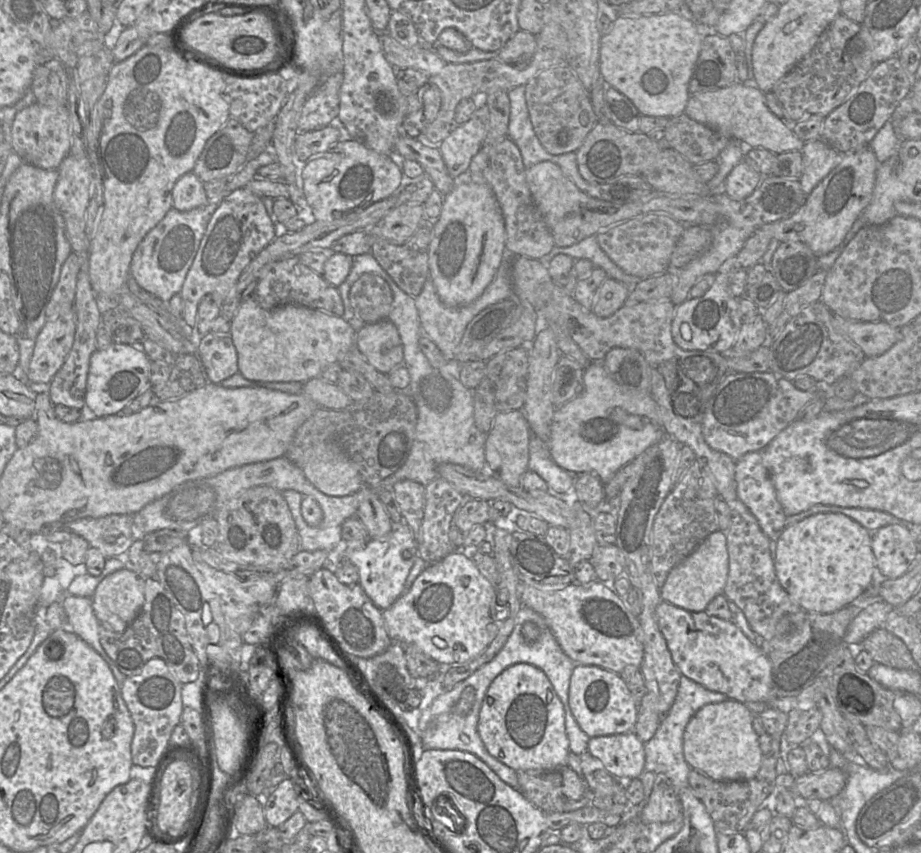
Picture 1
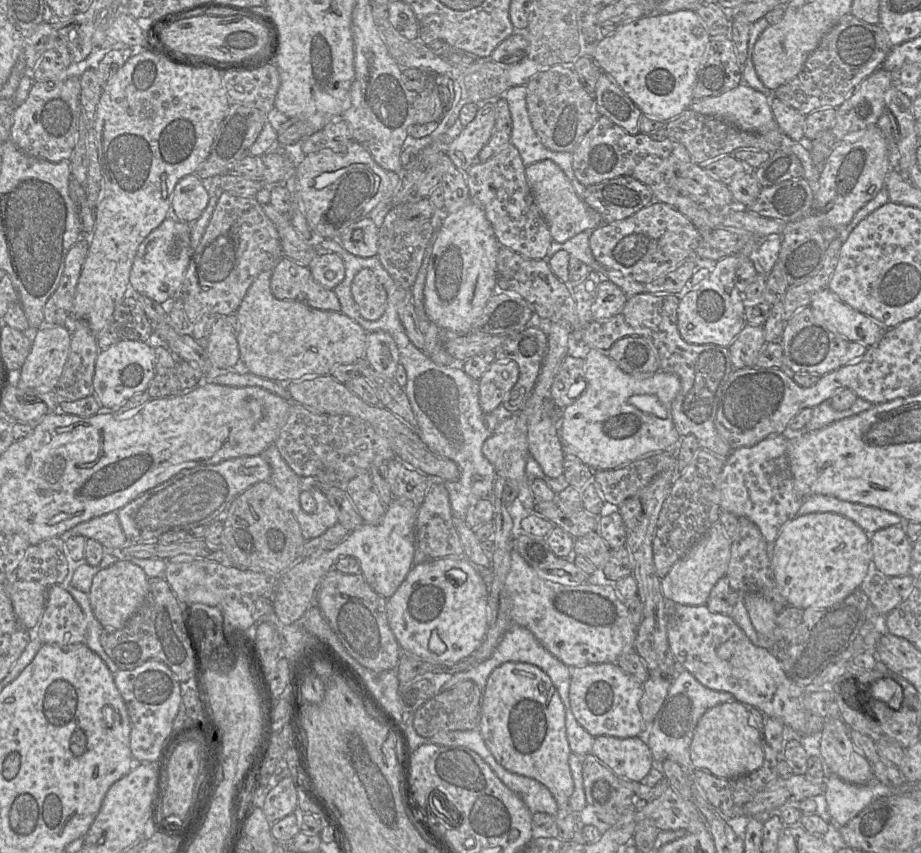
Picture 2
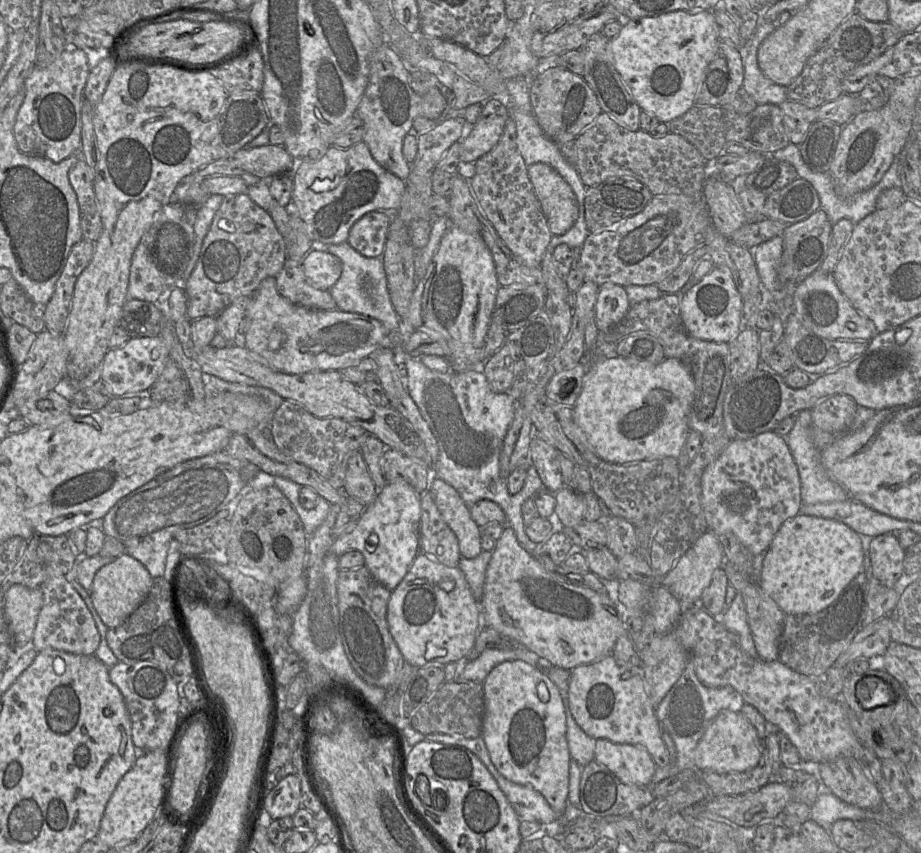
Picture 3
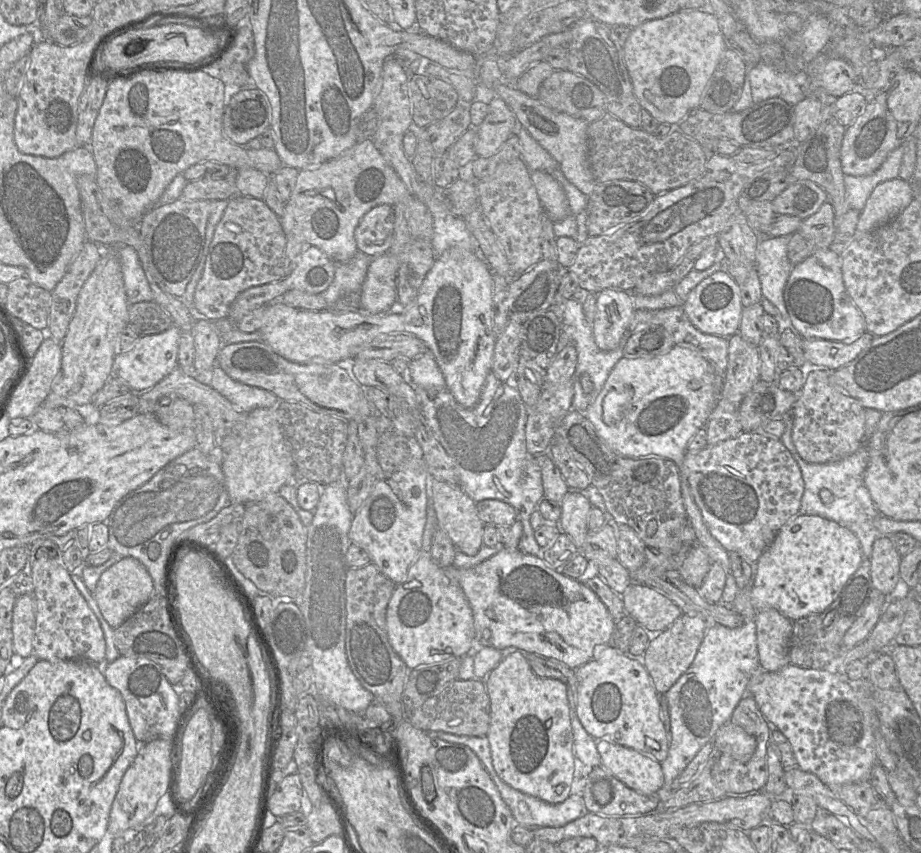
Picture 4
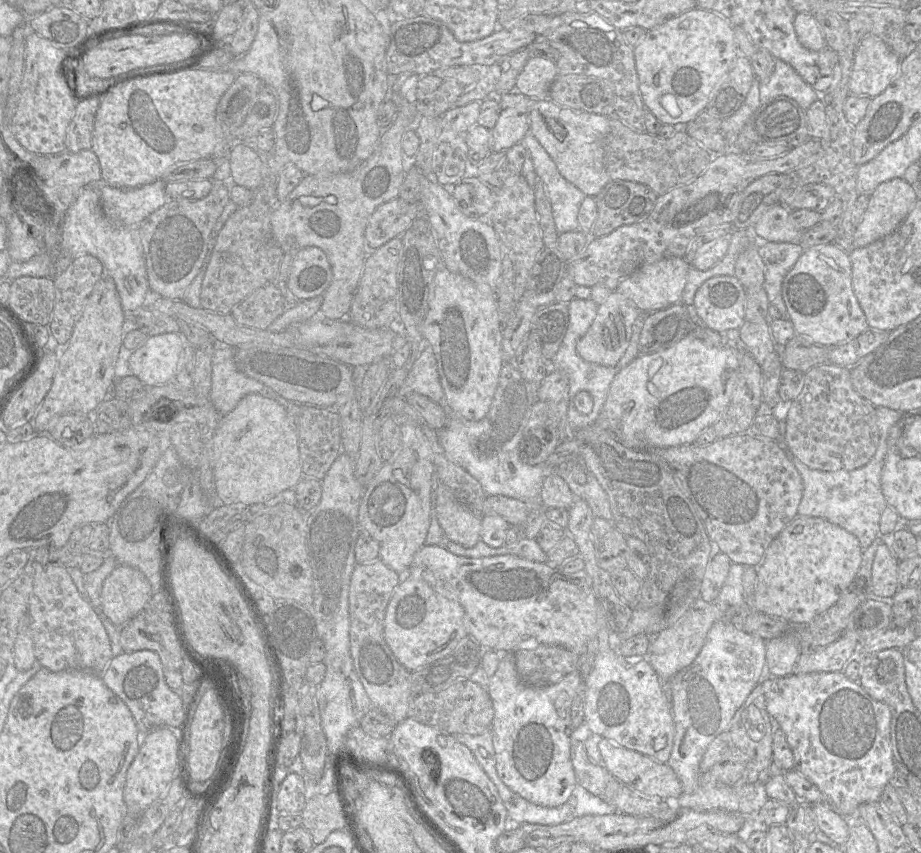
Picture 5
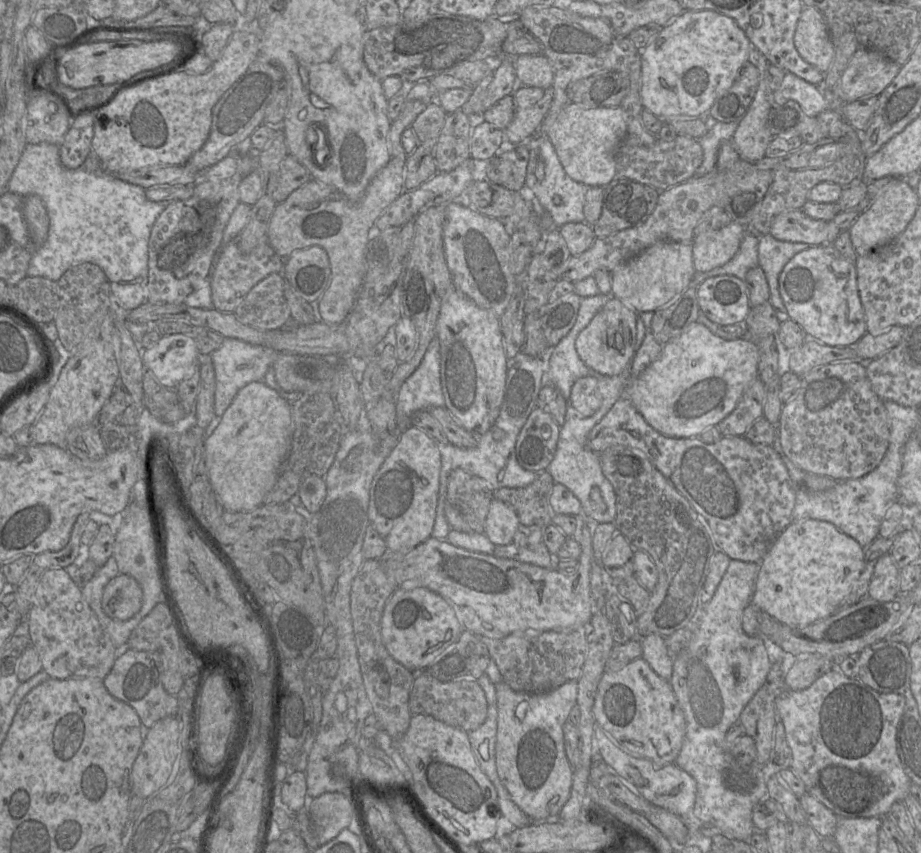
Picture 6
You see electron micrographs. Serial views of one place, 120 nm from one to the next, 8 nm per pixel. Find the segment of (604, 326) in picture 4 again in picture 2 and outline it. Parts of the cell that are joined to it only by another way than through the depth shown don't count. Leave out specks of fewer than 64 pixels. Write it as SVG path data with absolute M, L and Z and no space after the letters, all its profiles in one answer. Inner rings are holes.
M602 279L593 303L593 320L611 319L621 312L627 298L627 295L617 285L607 279Z

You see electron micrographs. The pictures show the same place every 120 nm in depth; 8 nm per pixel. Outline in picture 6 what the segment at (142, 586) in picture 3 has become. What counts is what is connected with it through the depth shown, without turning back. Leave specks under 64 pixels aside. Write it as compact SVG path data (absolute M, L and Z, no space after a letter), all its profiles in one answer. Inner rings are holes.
M119 573L103 590L103 611L114 620L129 620L140 611L142 604L142 587L130 575Z

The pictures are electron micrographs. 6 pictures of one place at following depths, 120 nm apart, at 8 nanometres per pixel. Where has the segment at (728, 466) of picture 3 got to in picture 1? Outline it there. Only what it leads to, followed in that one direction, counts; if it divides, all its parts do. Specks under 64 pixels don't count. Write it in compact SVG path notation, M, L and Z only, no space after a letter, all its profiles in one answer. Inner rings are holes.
M749 452L738 459L735 478L739 498L757 518L766 536L776 540L786 527L787 515L763 463L762 452Z

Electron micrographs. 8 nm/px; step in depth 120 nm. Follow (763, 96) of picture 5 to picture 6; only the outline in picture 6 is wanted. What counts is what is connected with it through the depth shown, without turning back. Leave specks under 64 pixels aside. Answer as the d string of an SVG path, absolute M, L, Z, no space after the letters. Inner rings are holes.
M786 71L781 86L772 93L773 101L783 104L788 100L796 101L809 117L816 117L828 109L828 103L818 87Z

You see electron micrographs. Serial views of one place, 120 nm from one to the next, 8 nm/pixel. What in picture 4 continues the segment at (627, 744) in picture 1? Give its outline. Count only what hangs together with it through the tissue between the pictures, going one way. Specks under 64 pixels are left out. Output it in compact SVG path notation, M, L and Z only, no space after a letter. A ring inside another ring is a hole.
M596 740L601 765L627 787L643 795L656 795L664 786L661 763L648 754L613 741Z

